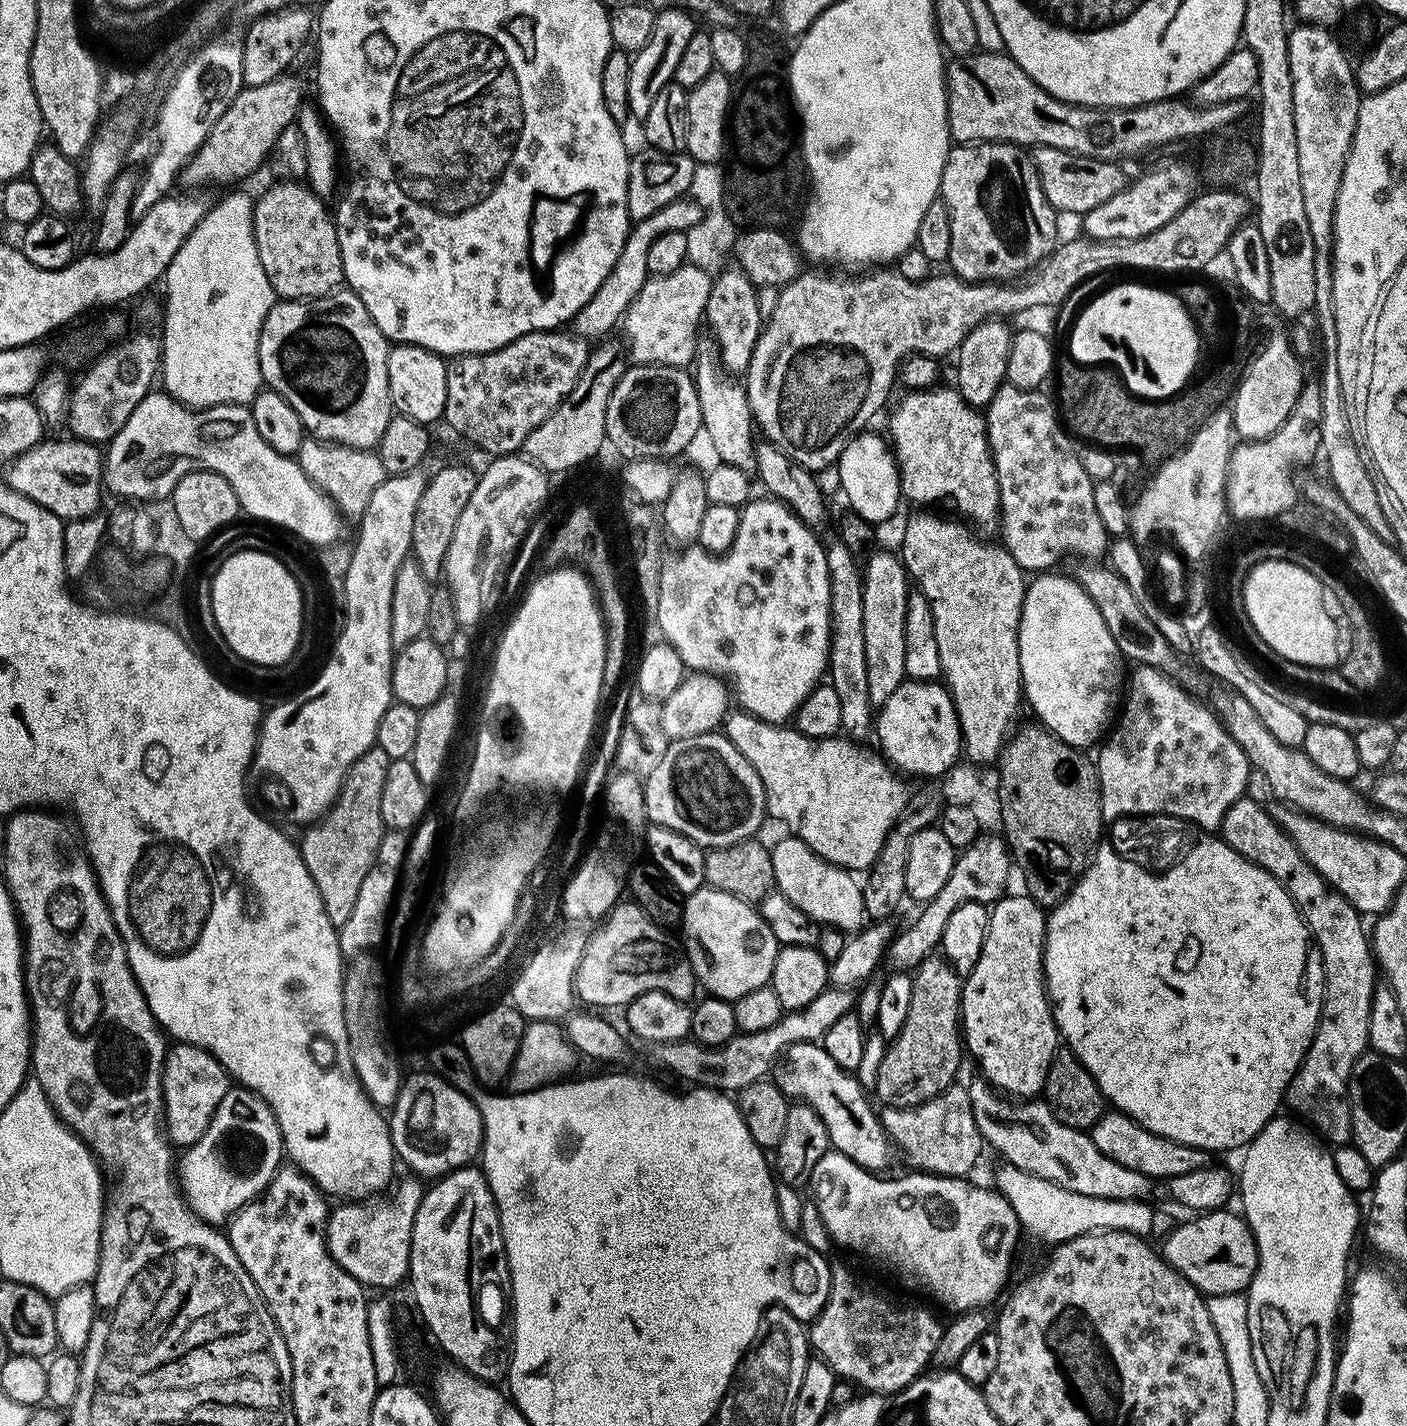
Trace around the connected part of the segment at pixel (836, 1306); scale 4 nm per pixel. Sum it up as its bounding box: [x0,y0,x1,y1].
[807,1264,945,1394]

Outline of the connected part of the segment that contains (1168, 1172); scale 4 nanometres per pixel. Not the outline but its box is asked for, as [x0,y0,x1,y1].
[1090,1111,1210,1178]

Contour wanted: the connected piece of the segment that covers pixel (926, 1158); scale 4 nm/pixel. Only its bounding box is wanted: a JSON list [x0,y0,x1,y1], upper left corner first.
[879,1085,985,1177]

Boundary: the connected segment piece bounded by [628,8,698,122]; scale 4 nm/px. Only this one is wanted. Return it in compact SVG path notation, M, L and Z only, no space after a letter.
M681 8L656 12L654 34L650 34L650 42L631 57L629 66L628 111L637 121L643 122L646 114L650 114L650 106L654 106L654 98L658 98L662 86L673 83L678 62L697 31L698 24L691 12L684 12Z

